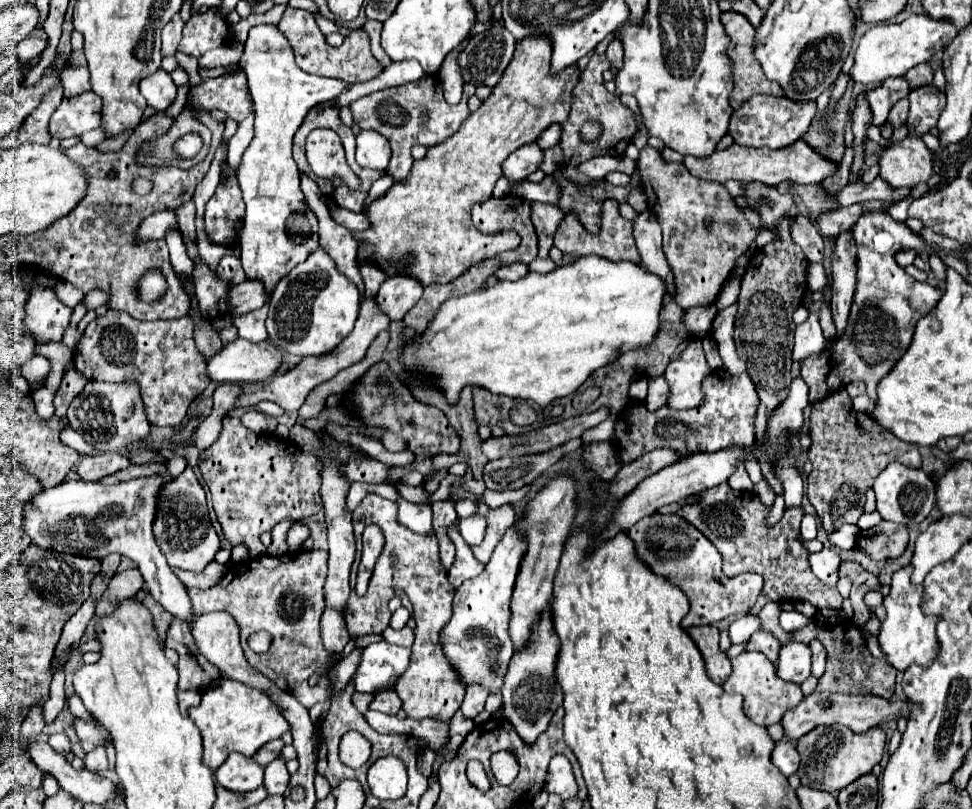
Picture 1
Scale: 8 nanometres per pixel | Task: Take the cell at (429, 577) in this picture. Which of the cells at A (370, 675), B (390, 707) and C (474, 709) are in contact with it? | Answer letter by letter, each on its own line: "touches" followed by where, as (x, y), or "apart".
A: touches (406, 669)
B: touches (399, 697)
C: touches (463, 698)

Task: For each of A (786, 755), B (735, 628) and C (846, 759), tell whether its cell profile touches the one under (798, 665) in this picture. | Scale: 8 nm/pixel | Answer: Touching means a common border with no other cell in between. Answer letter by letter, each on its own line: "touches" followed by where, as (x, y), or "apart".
A: apart
B: apart
C: apart

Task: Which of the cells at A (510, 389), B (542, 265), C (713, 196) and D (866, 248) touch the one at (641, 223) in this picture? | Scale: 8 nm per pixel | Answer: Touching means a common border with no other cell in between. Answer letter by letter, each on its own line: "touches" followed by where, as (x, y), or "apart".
A: touches (657, 275)
B: apart
C: touches (663, 251)
D: apart

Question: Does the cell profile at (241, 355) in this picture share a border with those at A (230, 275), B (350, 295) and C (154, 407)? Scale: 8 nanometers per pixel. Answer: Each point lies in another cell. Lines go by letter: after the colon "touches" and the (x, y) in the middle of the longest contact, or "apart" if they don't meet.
A: apart
B: touches (274, 345)
C: touches (206, 371)

